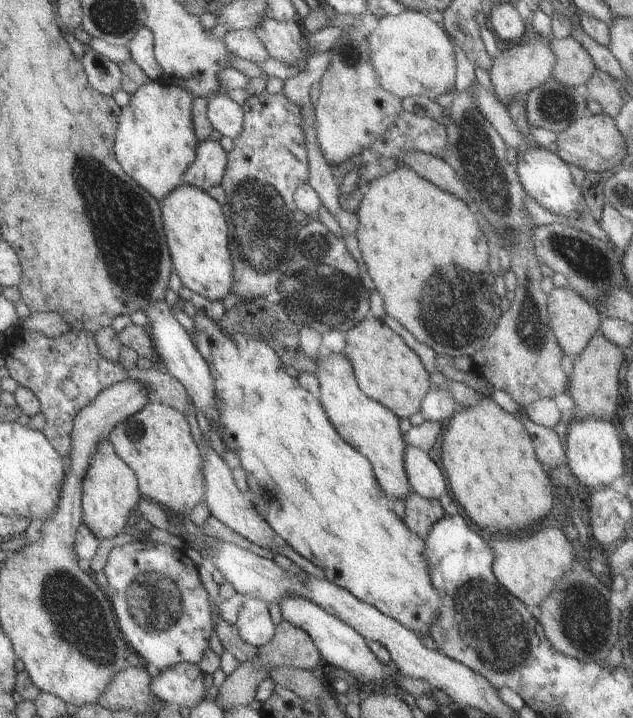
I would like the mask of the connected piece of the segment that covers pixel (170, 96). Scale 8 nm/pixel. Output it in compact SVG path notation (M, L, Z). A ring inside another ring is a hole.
M151 80L130 94L130 97L130 103L125 108L121 108L122 113L117 121L113 154L120 162L122 170L130 174L130 178L138 186L146 190L157 202L162 201L170 192L181 186L184 172L196 157L198 141L193 132L191 118L191 107L195 97L181 86L164 86Z

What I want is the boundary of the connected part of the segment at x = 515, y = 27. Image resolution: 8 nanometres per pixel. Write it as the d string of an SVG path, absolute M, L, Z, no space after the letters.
M495 3L488 12L487 26L501 45L516 44L525 38L526 24L512 4Z

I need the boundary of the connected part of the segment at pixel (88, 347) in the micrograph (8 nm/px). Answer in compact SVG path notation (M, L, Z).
M19 328L7 333L2 353L10 377L19 386L28 388L39 401L46 423L41 431L60 454L71 452L71 429L75 415L96 399L100 392L127 378L120 364L106 360L99 354L93 334L69 328L56 337L46 337L31 329Z

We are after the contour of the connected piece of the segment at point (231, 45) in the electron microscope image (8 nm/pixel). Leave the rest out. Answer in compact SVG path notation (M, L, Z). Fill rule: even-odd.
M231 29L221 42L230 55L252 63L270 58L267 49L254 35L252 29Z

